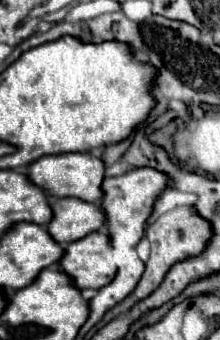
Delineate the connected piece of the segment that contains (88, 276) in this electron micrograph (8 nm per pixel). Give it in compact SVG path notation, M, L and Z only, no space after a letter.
M93 231L69 243L59 259L59 267L77 289L101 289L117 271L105 231Z

